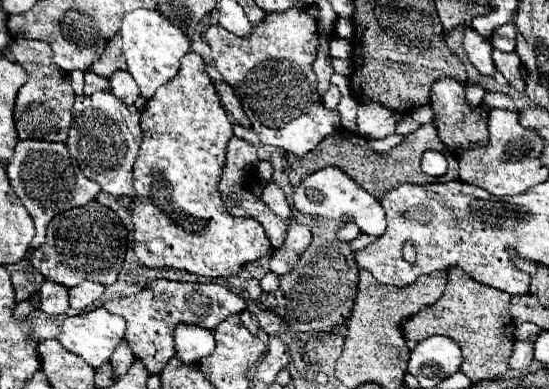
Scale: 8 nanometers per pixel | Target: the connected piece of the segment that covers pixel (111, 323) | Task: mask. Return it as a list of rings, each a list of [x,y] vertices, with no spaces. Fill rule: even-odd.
[[[95,308],[91,312],[79,314],[79,316],[67,316],[61,324],[61,334],[59,334],[59,342],[73,354],[81,356],[89,366],[99,368],[103,364],[109,362],[109,356],[113,354],[115,346],[119,344],[119,340],[125,334],[125,322],[123,318],[109,314],[105,308]]]

